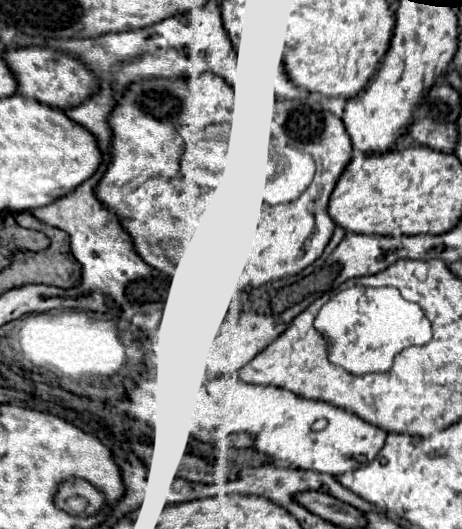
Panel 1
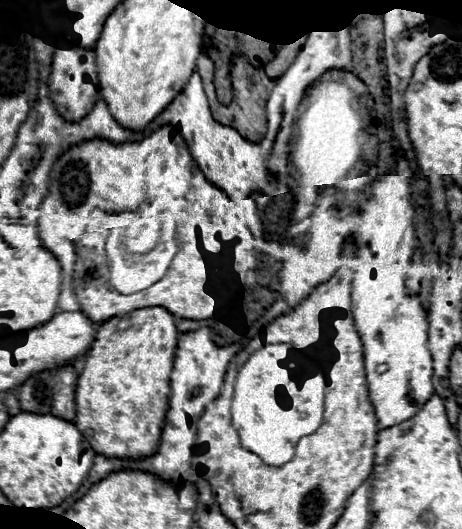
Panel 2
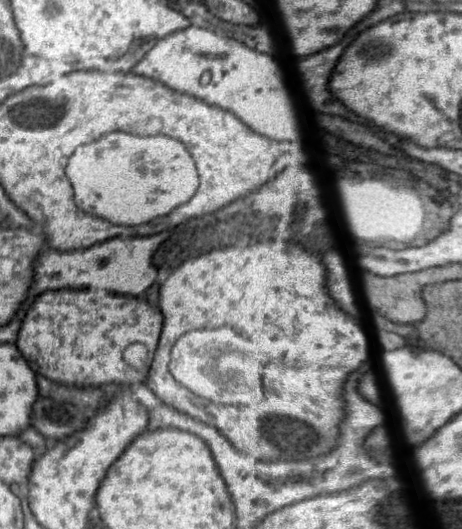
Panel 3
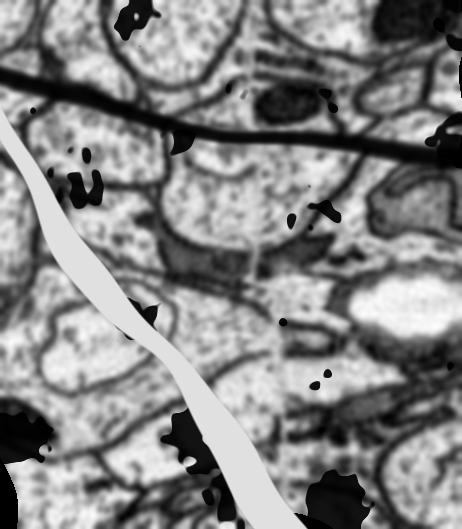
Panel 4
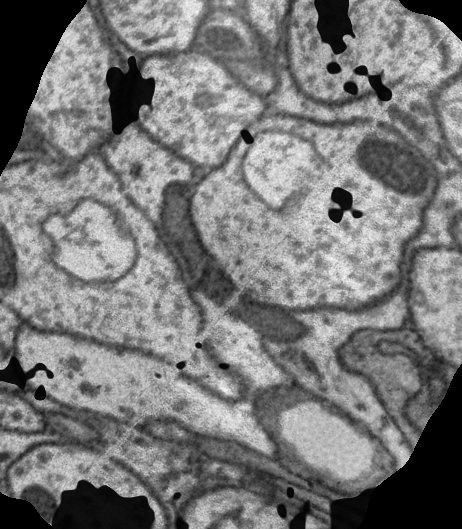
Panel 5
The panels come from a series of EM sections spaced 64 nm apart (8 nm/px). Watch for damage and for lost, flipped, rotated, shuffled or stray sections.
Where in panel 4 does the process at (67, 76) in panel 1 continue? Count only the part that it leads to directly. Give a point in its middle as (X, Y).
(396, 92)

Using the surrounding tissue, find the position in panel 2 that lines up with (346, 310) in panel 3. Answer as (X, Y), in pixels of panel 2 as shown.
(198, 154)

